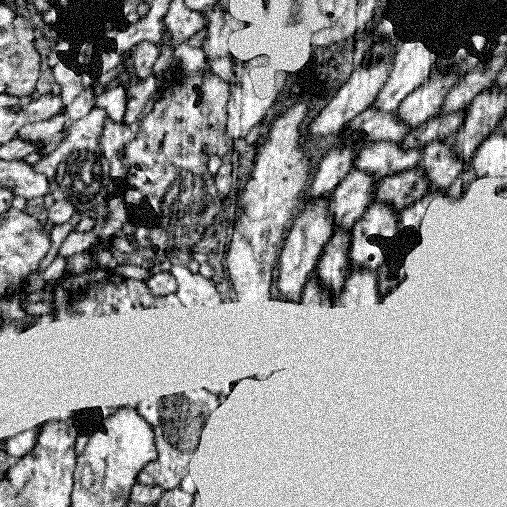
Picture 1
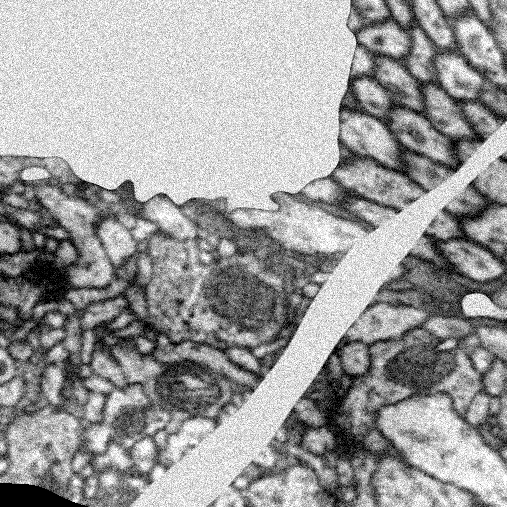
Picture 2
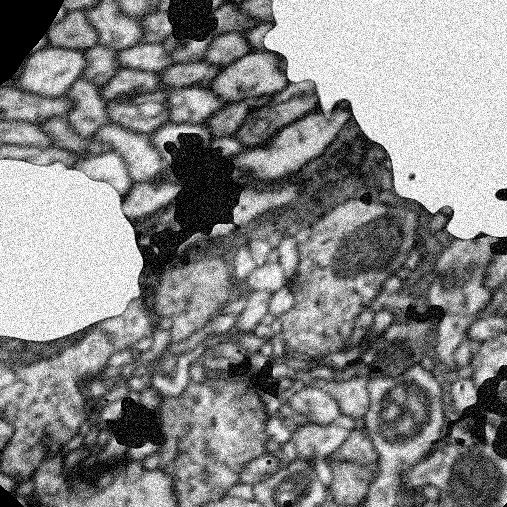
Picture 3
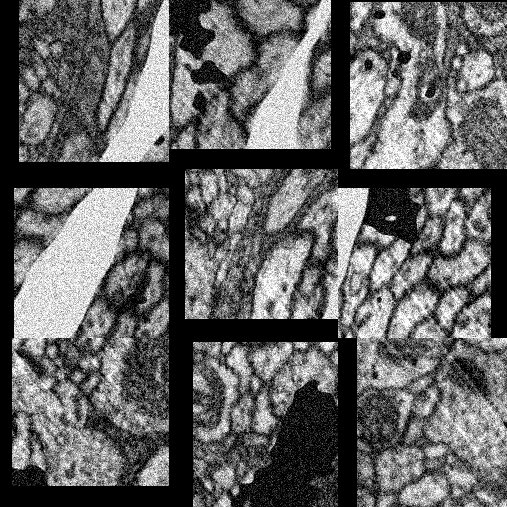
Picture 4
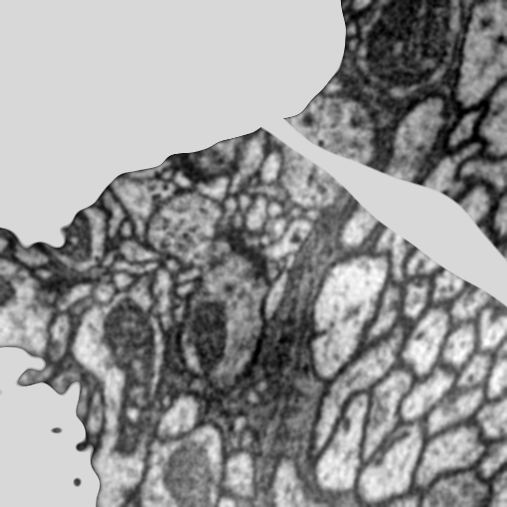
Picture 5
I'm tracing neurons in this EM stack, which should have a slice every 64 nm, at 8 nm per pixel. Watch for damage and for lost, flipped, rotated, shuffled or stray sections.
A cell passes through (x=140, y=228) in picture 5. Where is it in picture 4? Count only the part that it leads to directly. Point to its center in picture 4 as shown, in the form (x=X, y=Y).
(x=267, y=360)

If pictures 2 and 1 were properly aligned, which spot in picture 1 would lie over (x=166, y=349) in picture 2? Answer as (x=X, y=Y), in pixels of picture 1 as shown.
(x=120, y=144)

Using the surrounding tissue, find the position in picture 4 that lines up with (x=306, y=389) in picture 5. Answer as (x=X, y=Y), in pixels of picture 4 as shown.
(x=102, y=45)

